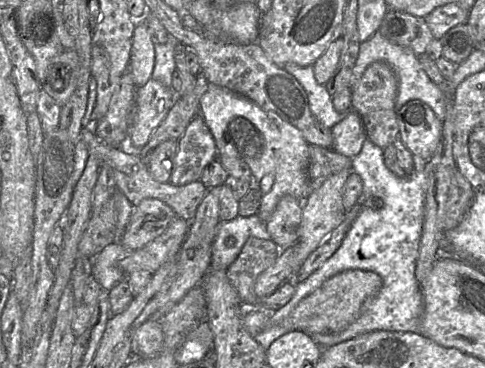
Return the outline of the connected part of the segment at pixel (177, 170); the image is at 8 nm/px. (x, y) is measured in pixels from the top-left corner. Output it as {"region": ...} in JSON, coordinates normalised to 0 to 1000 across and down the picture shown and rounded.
{"region":[[[404,315],[363,383],[365,413],[346,497],[373,508],[410,484],[421,457],[447,427],[445,394],[419,323]]]}

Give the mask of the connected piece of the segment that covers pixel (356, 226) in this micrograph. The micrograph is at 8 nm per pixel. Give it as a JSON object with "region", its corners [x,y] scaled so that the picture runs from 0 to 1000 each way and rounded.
{"region":[[[755,378],[742,413],[726,429],[720,459],[738,476],[746,495],[746,524],[738,549],[744,560],[740,584],[693,685],[633,758],[612,769],[602,813],[561,853],[563,883],[524,913],[540,943],[557,943],[577,913],[608,899],[584,886],[584,872],[608,834],[674,761],[718,734],[775,742],[788,761],[788,780],[781,796],[753,826],[744,853],[707,897],[641,910],[656,940],[674,948],[777,897],[866,905],[874,837],[856,731],[874,592],[874,448],[880,438],[864,427],[852,432],[854,465],[833,484],[823,484],[794,451],[790,405]]]}

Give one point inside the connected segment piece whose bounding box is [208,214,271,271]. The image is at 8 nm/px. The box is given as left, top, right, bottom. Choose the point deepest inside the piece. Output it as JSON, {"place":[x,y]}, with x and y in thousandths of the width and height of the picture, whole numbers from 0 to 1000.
{"place":[478,639]}

